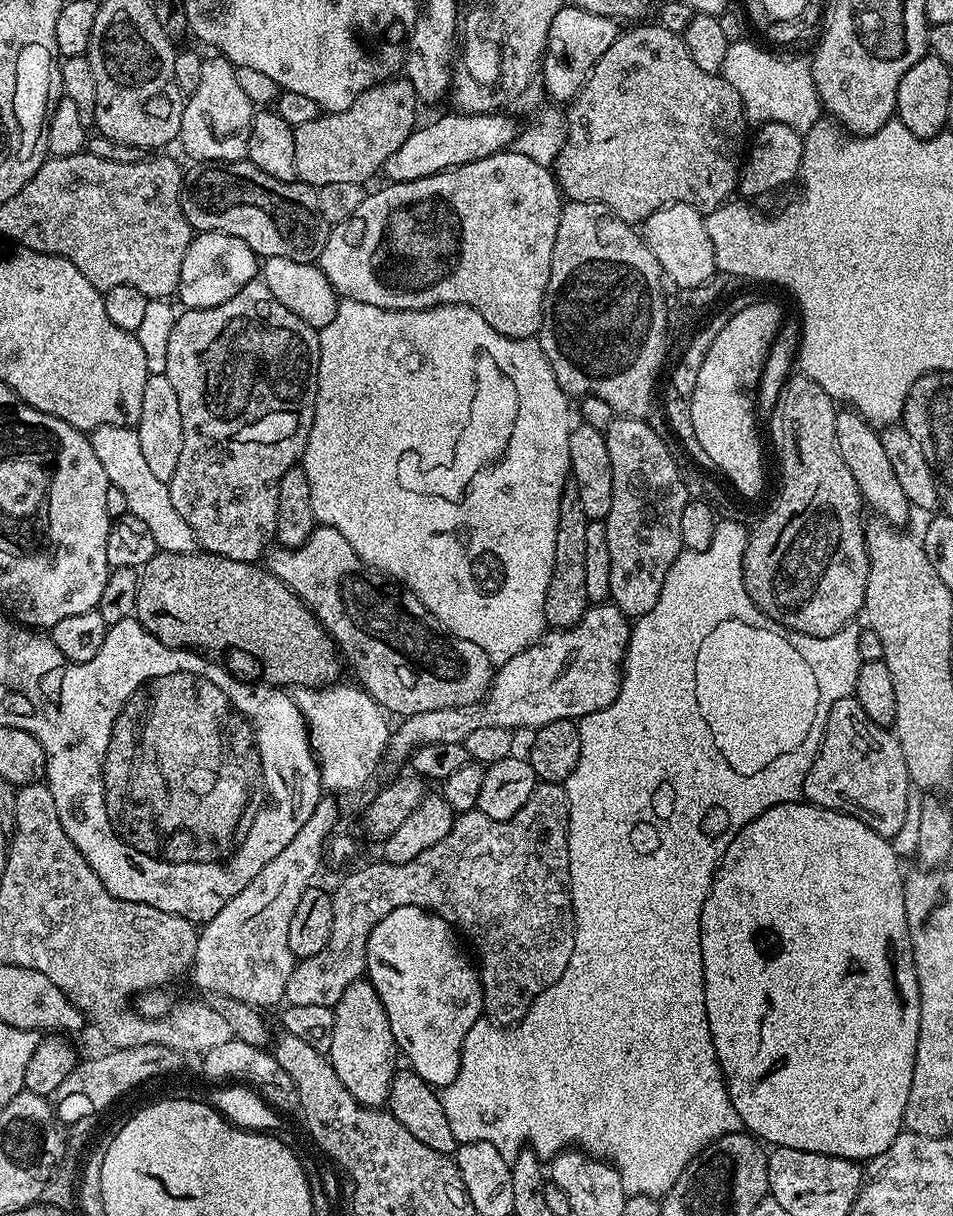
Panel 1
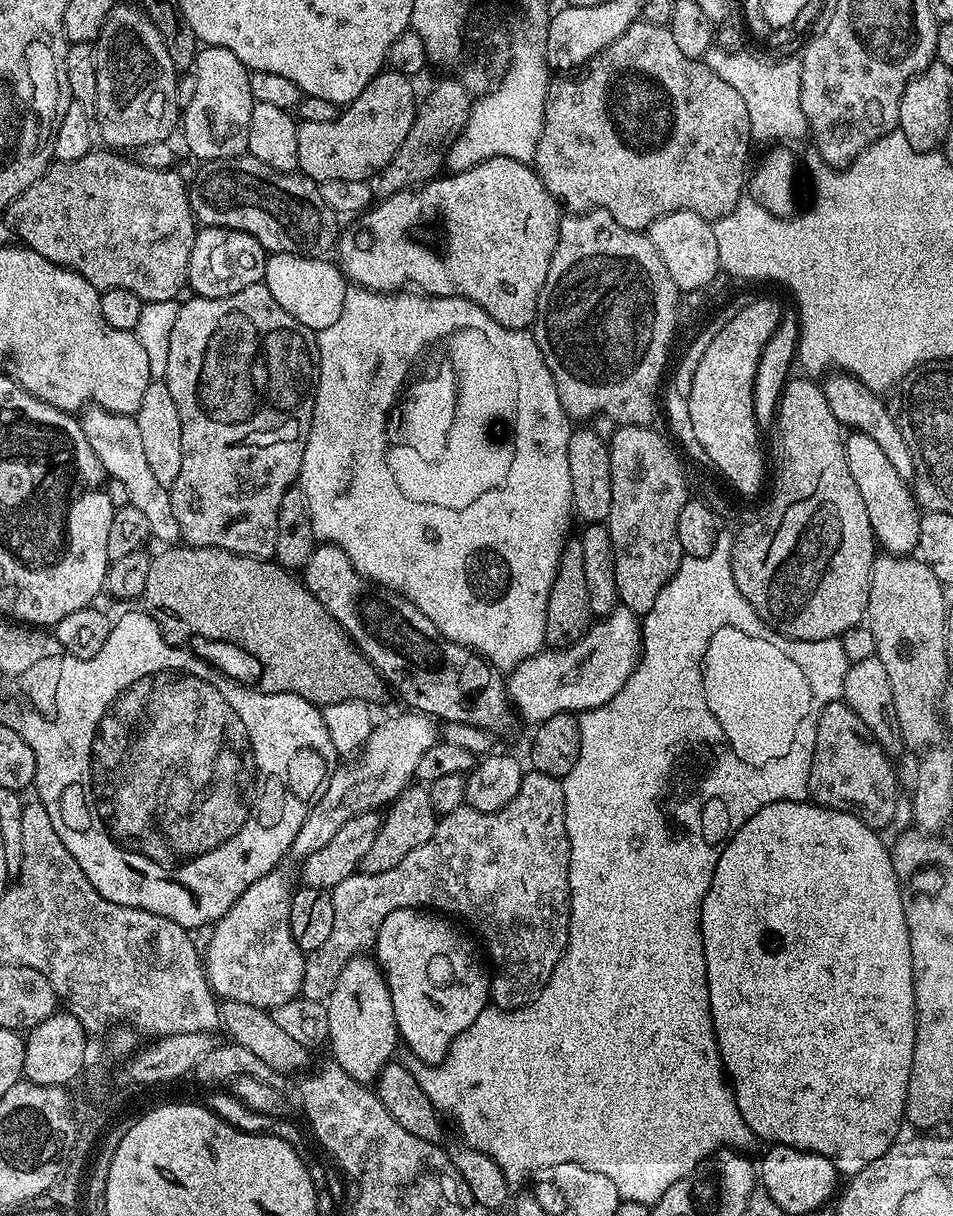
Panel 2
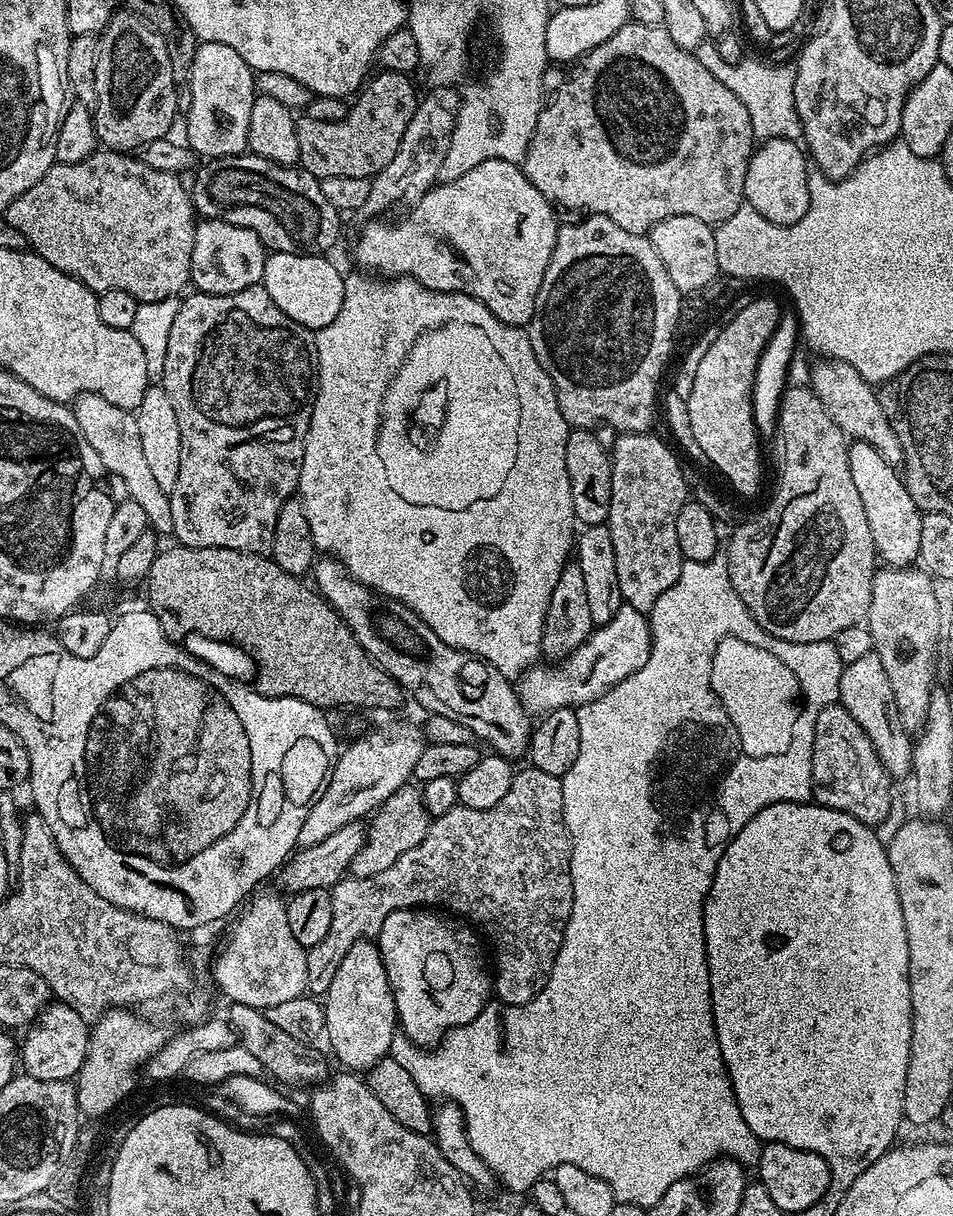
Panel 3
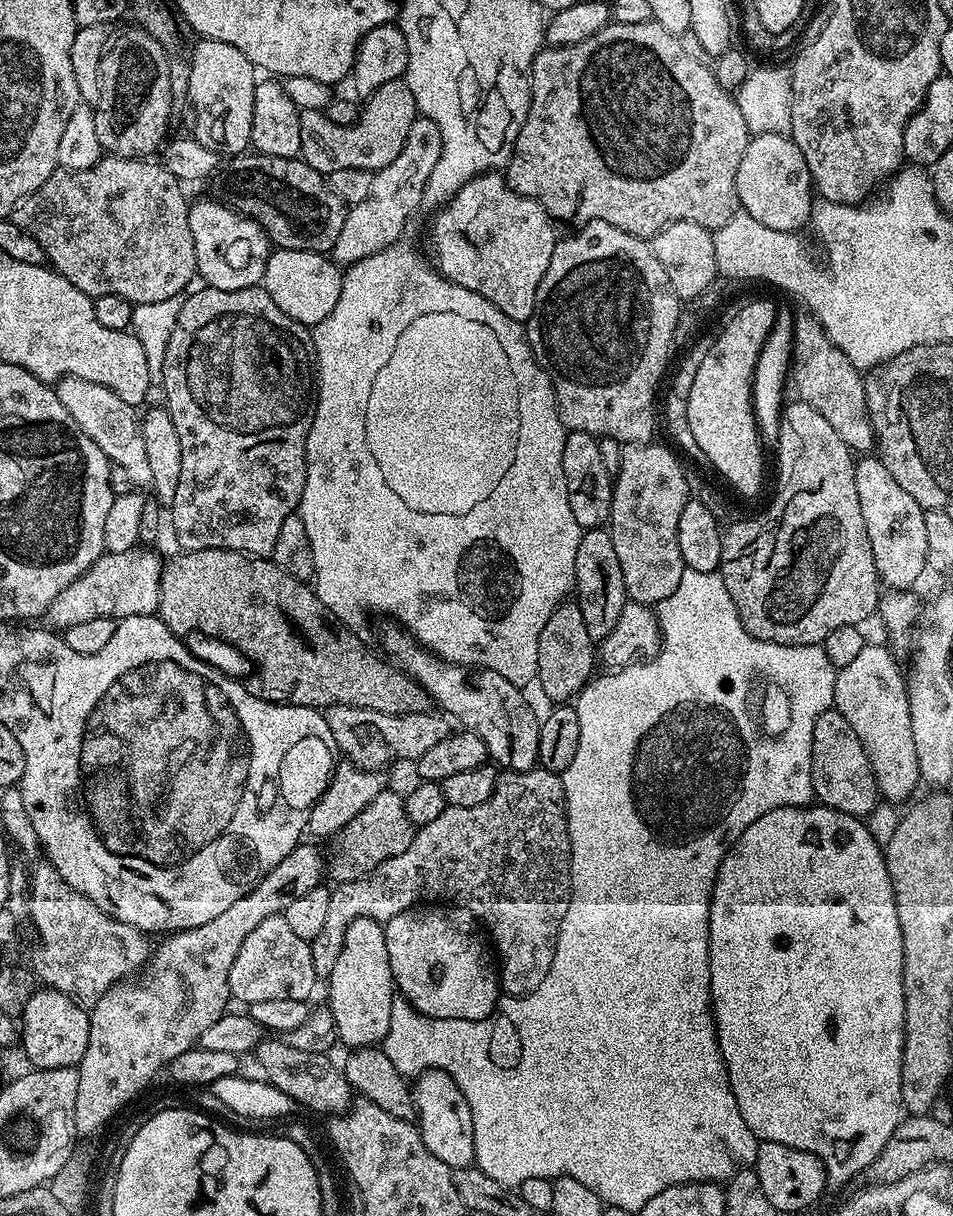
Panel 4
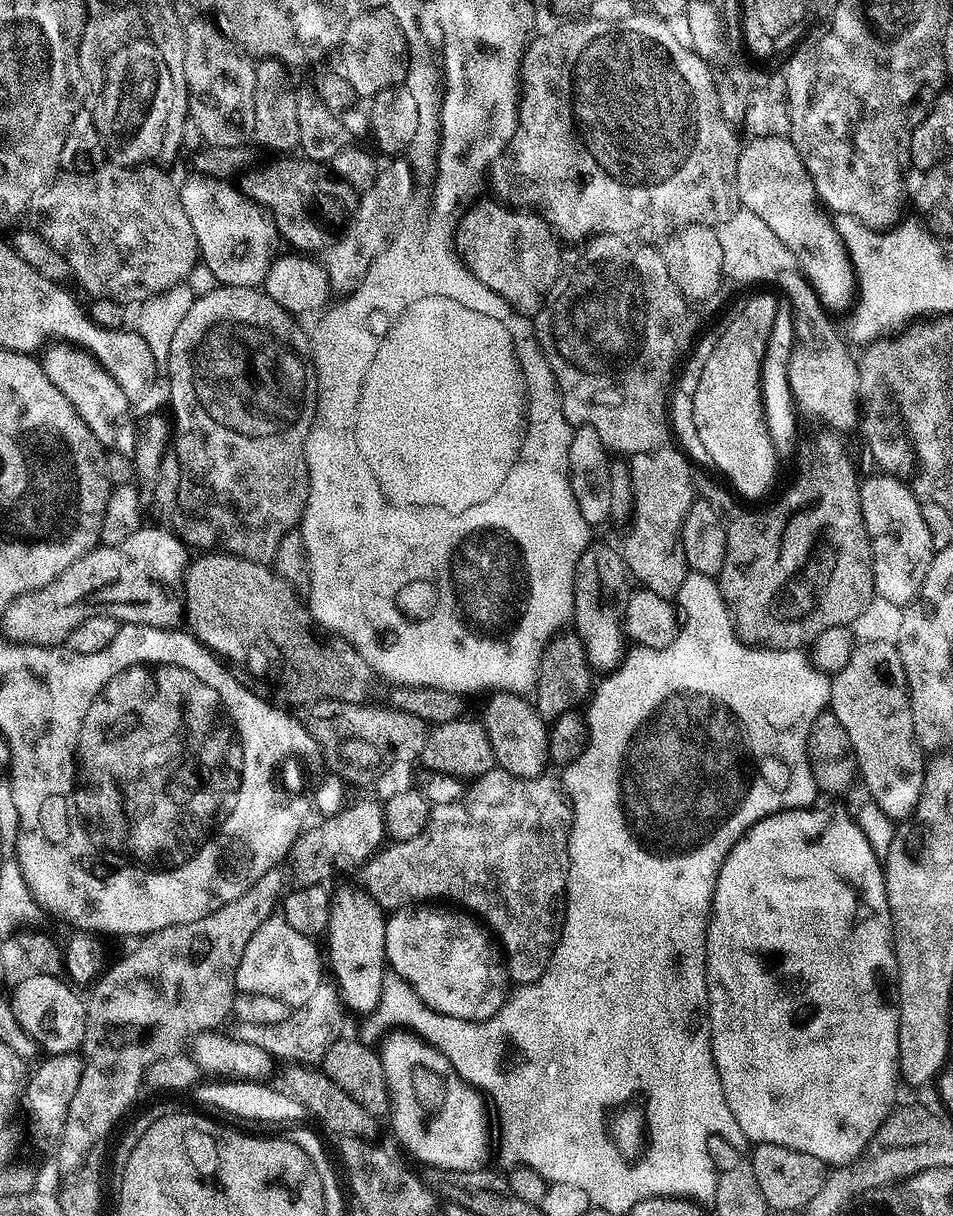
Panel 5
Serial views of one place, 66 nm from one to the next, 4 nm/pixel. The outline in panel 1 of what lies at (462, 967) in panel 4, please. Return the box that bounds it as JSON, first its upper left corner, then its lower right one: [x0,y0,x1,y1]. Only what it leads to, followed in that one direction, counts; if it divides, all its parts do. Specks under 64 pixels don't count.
[366,906,484,1090]

